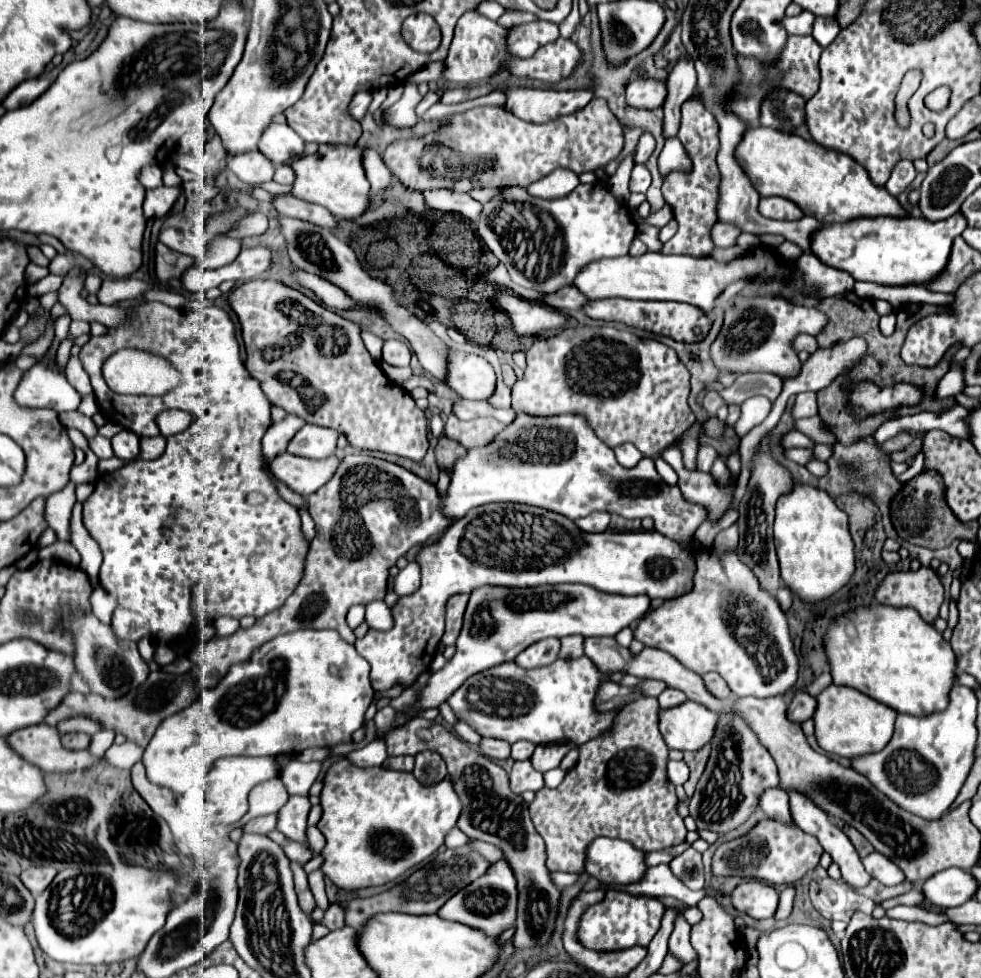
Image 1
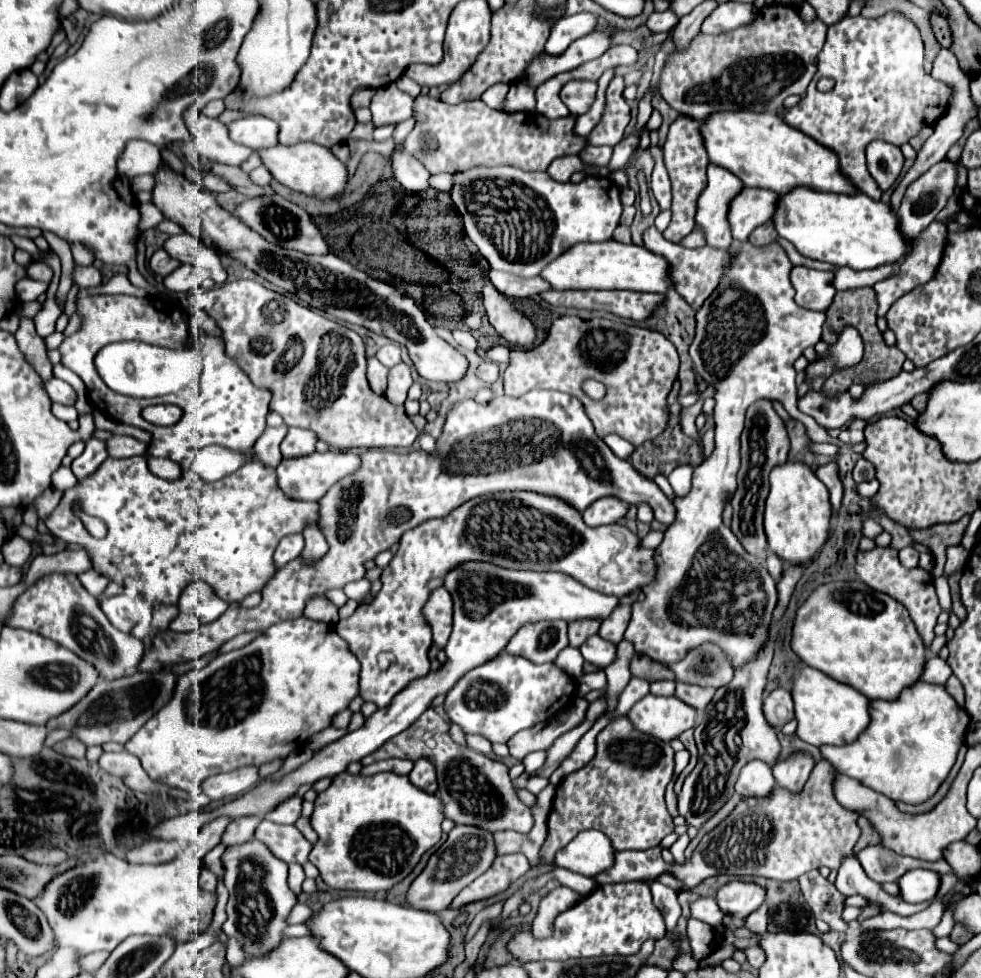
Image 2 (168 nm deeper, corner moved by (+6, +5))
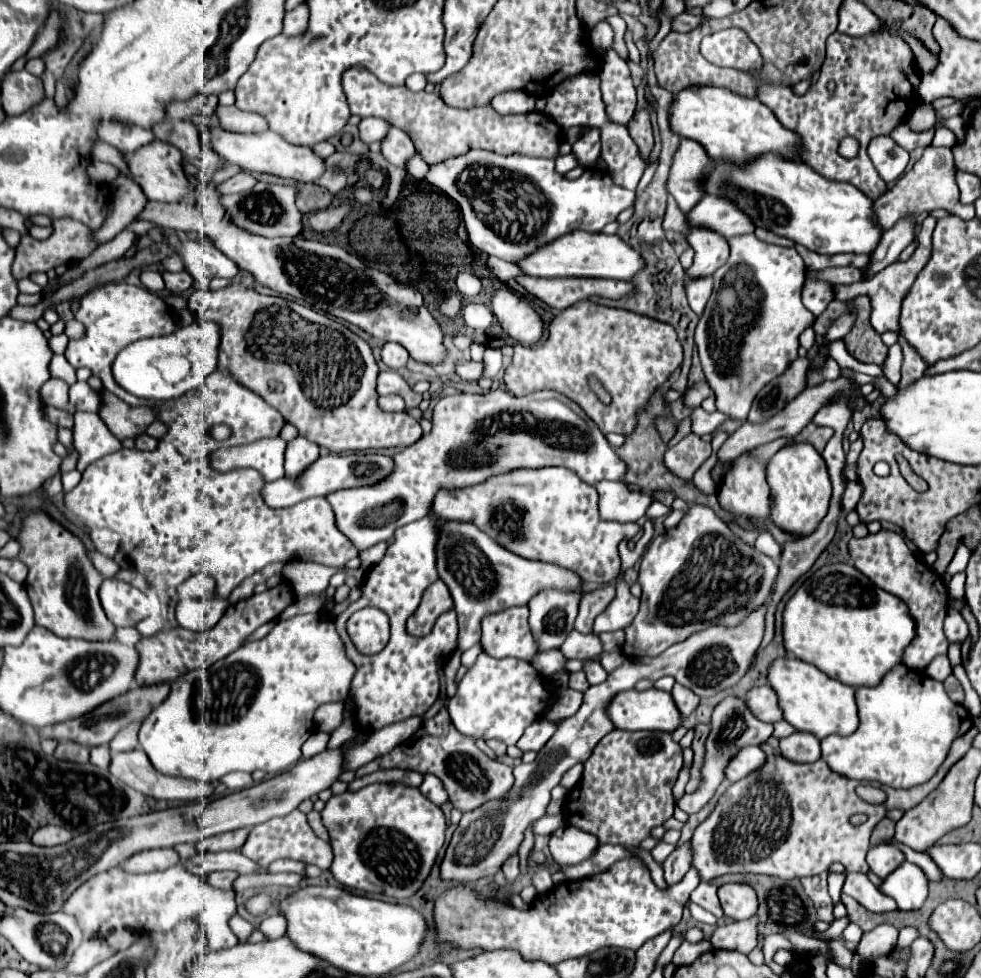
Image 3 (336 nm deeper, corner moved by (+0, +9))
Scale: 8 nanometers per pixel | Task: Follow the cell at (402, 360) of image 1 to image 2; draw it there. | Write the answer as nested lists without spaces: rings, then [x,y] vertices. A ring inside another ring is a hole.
[[[395,342],[385,344],[385,346],[379,348],[379,352],[377,352],[377,360],[379,360],[383,366],[393,368],[395,364],[401,362],[401,346],[395,344]]]

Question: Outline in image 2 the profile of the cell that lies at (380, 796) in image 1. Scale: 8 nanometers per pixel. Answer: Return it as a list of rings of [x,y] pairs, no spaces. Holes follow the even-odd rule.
[[[343,772],[315,800],[311,826],[319,840],[309,860],[331,888],[387,892],[409,876],[421,856],[441,840],[441,820],[441,800],[417,790],[407,776],[391,772],[351,776]]]

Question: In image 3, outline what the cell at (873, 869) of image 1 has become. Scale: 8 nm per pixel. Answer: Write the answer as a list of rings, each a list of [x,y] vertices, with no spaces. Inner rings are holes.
[[[893,844],[871,846],[867,852],[867,864],[869,864],[871,872],[875,872],[881,878],[887,878],[887,874],[891,874],[903,862],[905,862],[905,854]]]

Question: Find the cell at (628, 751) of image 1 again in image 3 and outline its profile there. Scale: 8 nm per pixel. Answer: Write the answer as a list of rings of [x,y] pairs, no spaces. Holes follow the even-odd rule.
[[[611,730],[599,740],[585,762],[579,786],[567,792],[563,816],[567,826],[599,836],[601,844],[639,846],[651,830],[673,816],[675,800],[671,788],[681,770],[683,756],[669,732]]]

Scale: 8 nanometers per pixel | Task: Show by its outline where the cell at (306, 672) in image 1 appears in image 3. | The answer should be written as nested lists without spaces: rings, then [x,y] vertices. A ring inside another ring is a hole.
[[[303,614],[277,622],[263,640],[237,648],[207,670],[191,670],[171,682],[167,700],[141,724],[139,744],[151,764],[167,776],[217,782],[235,770],[281,774],[301,760],[301,746],[313,734],[315,710],[327,702],[345,702],[355,670],[329,614]]]

